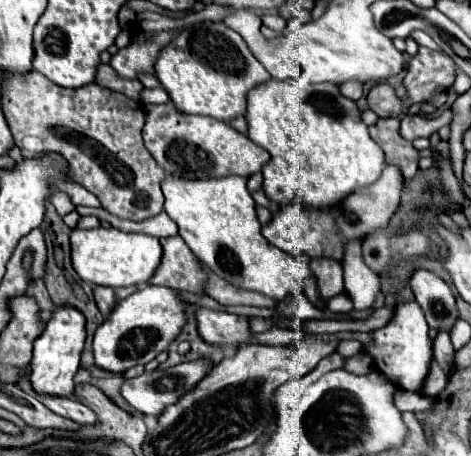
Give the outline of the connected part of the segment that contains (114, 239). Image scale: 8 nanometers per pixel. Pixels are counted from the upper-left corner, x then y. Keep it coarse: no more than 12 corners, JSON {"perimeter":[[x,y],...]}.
{"perimeter":[[117,228],[71,232],[81,280],[123,288],[151,280],[159,238]]}

